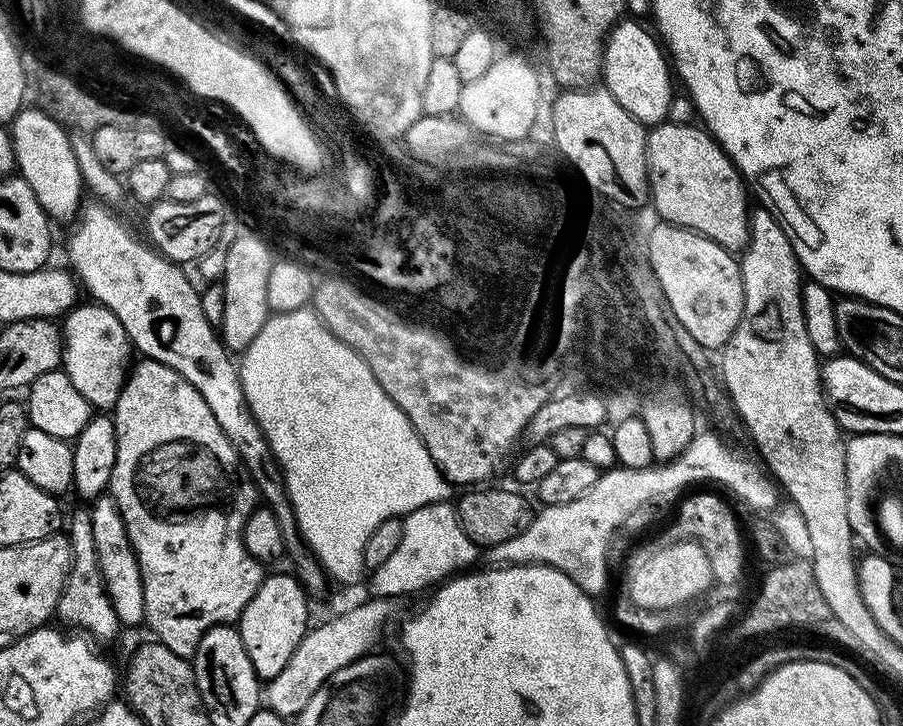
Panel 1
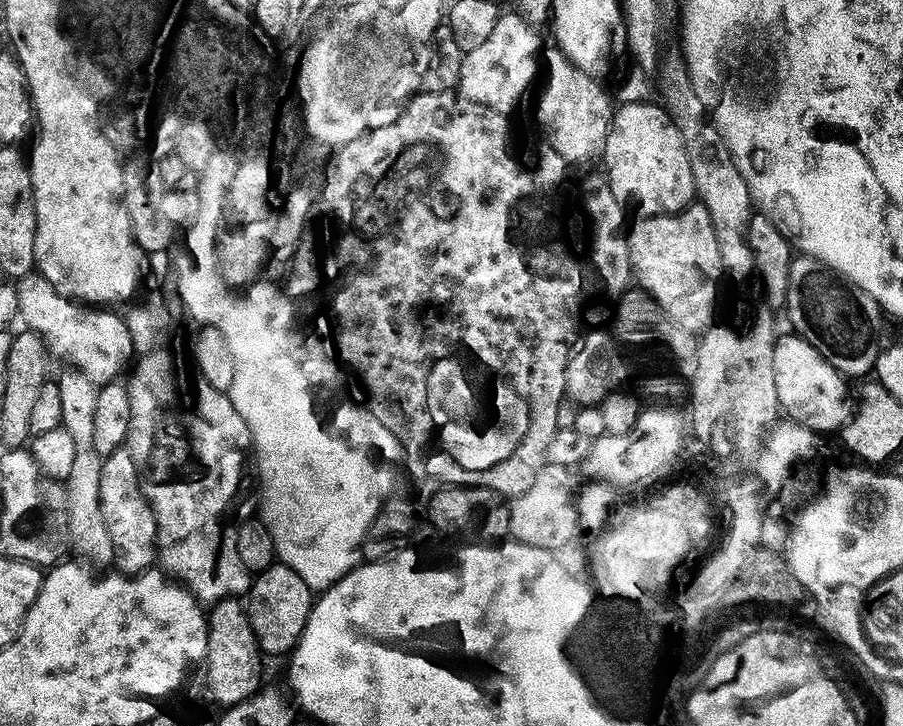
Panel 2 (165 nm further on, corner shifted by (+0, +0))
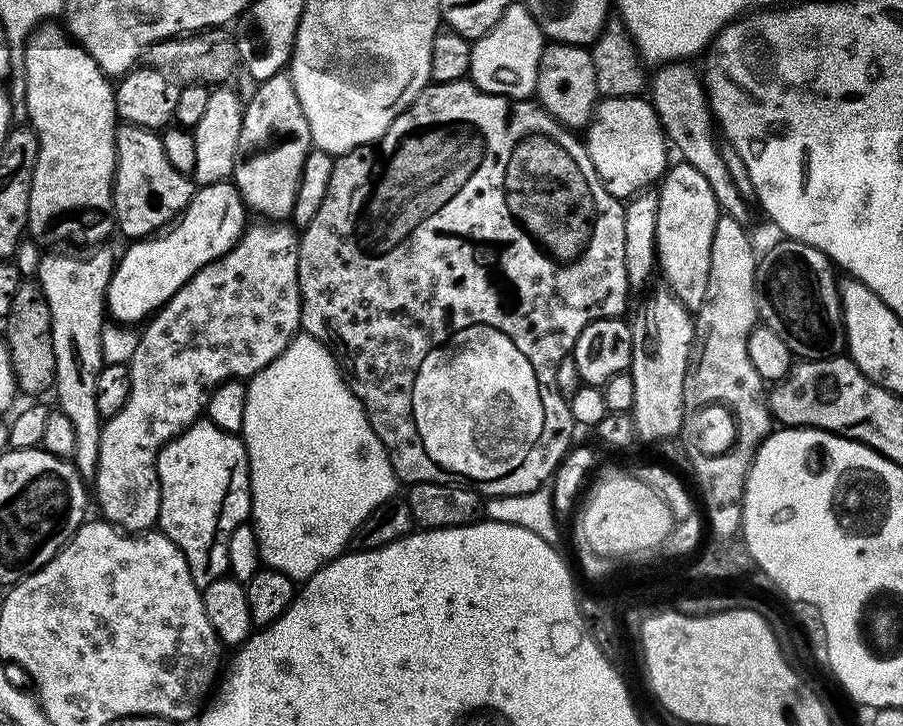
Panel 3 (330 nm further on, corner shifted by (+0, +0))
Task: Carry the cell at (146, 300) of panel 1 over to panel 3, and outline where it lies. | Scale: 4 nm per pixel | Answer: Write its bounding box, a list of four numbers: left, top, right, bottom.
[25,22,116,242]

